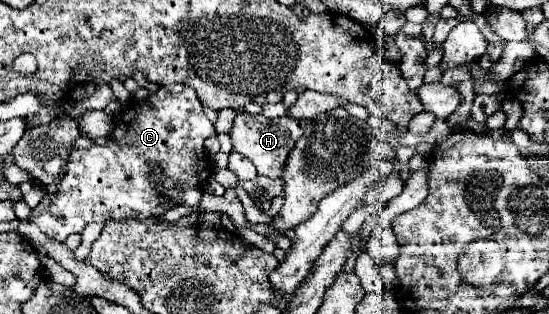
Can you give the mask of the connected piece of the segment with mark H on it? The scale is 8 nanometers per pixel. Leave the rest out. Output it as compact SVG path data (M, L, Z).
M238 111L236 119L232 123L230 137L232 137L232 143L234 143L234 151L248 157L256 165L260 175L278 179L278 177L282 177L282 167L288 159L288 153L292 151L294 143L304 133L306 125L308 125L308 121L304 121L304 119L292 119L292 117L266 119L264 115L250 115L246 111Z

